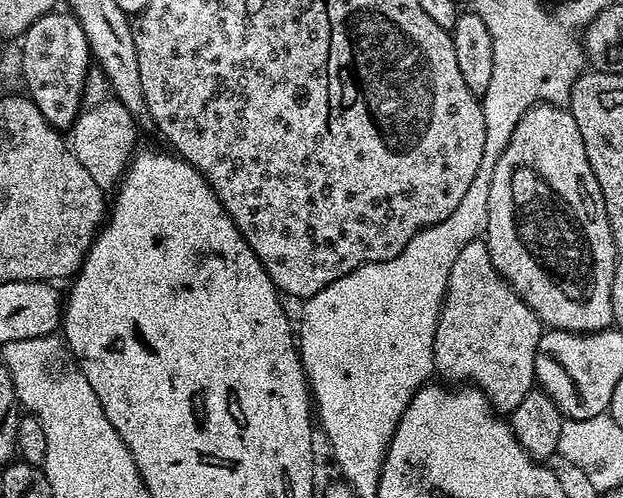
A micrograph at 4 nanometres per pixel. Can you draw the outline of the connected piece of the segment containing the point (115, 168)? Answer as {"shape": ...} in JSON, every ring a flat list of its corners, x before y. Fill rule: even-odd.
{"shape":[[114,97,86,106,72,125,69,135,71,150,103,190,112,190,122,180,136,148,137,125,137,119,129,109]]}

